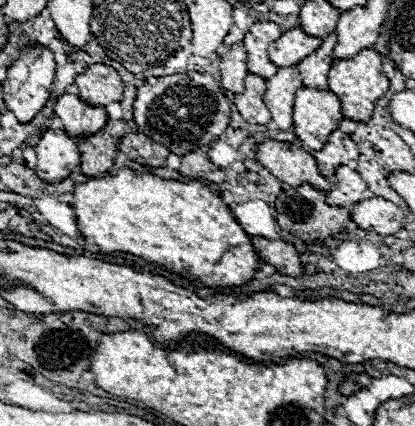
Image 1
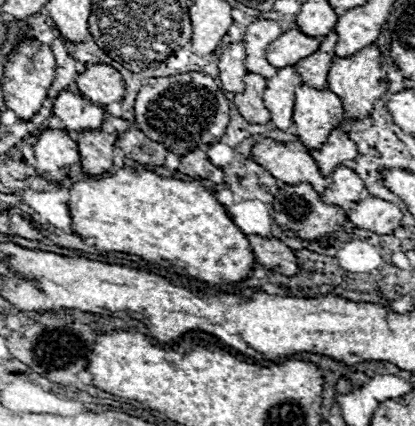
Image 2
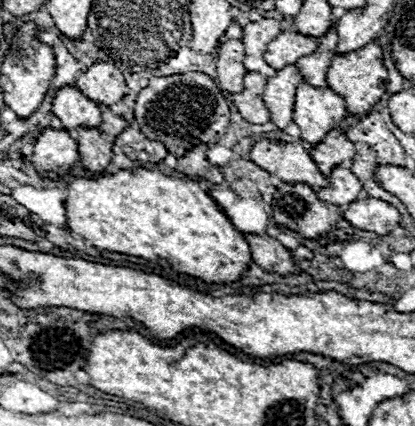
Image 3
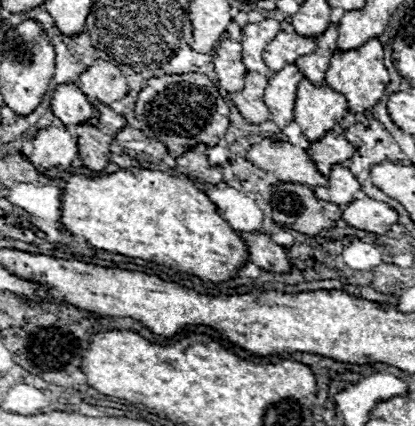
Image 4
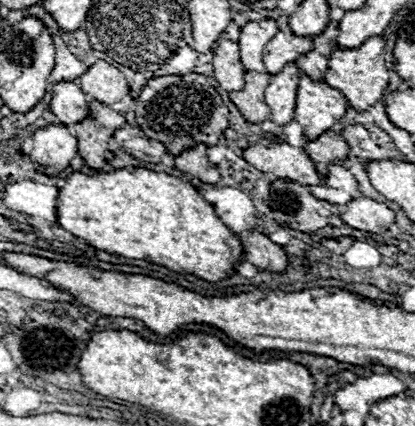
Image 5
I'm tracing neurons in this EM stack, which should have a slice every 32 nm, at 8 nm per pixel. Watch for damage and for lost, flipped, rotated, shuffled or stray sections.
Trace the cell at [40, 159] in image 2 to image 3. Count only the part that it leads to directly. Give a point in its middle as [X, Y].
[55, 153]

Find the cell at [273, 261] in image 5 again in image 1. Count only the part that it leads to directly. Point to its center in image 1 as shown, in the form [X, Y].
[275, 253]

